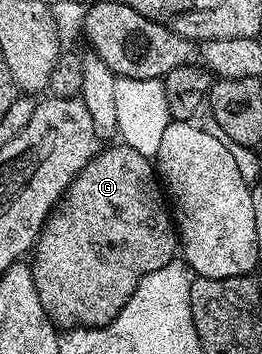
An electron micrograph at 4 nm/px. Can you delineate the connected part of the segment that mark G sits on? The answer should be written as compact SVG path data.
M126 146L119 148L107 148L100 156L92 155L88 159L87 165L79 171L78 175L68 185L65 193L65 202L67 200L67 209L59 217L50 221L49 227L42 233L41 239L33 248L33 257L35 261L29 264L33 273L34 291L41 294L42 307L46 308L48 313L53 314L53 320L56 325L67 324L71 326L86 326L89 328L104 328L119 311L129 302L133 290L153 270L161 270L161 266L172 263L177 256L177 225L173 219L172 209L165 199L164 189L161 187L160 177L157 175L157 168L148 157L142 156L137 150Z

